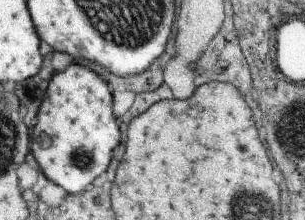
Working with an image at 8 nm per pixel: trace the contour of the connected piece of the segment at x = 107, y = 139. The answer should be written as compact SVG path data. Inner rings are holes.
M70 63L63 71L54 72L35 115L34 128L30 135L30 150L37 160L40 173L49 181L61 186L67 195L78 194L88 185L99 182L97 177L105 173L113 159L114 149L121 141L121 131L116 119L112 91L102 76L77 63Z

